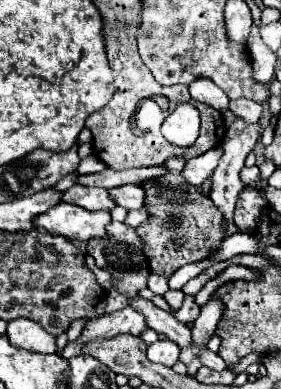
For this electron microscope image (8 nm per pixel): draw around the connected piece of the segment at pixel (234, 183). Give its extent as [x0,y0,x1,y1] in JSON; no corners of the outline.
[210,120,262,236]

